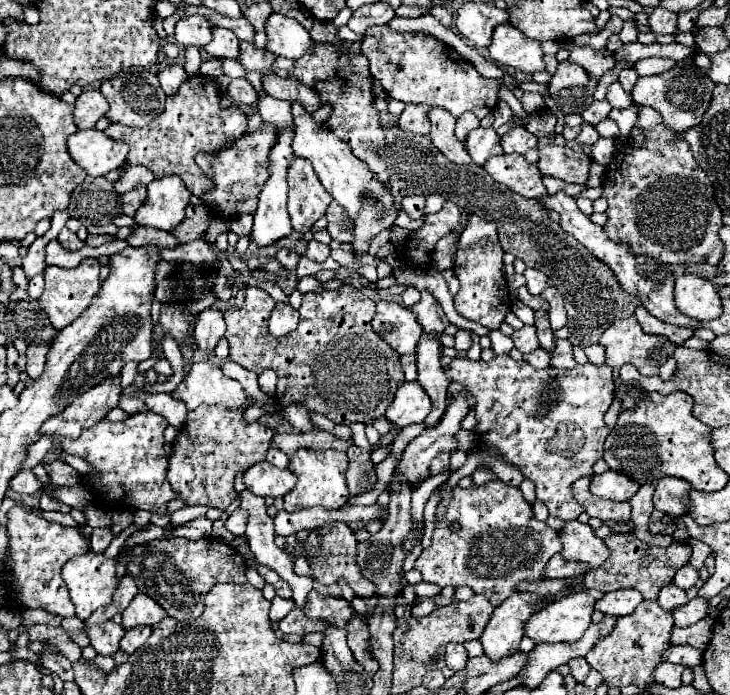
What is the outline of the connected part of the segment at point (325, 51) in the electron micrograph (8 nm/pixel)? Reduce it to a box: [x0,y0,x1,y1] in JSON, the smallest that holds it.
[294,45,388,187]

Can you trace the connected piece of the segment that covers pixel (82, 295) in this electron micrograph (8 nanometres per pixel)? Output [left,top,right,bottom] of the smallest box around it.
[38,257,102,331]

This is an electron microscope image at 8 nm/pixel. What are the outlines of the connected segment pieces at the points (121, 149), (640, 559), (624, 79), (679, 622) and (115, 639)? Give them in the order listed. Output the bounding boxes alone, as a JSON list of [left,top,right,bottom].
[[68,127,128,177],[584,533,692,601],[618,67,638,93],[672,597,708,627],[86,621,126,655]]

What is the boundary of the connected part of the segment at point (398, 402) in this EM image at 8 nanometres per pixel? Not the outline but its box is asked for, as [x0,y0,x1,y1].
[386,381,430,427]

